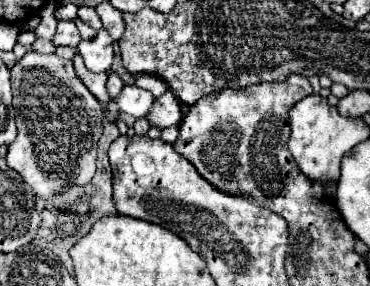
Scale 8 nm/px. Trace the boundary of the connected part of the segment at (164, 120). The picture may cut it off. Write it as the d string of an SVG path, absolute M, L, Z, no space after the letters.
M167 90L159 98L155 98L153 112L149 112L149 116L147 116L149 124L157 126L157 128L167 128L167 126L179 124L181 118L183 118L181 104L179 104L179 100L175 98L175 94L171 90Z

